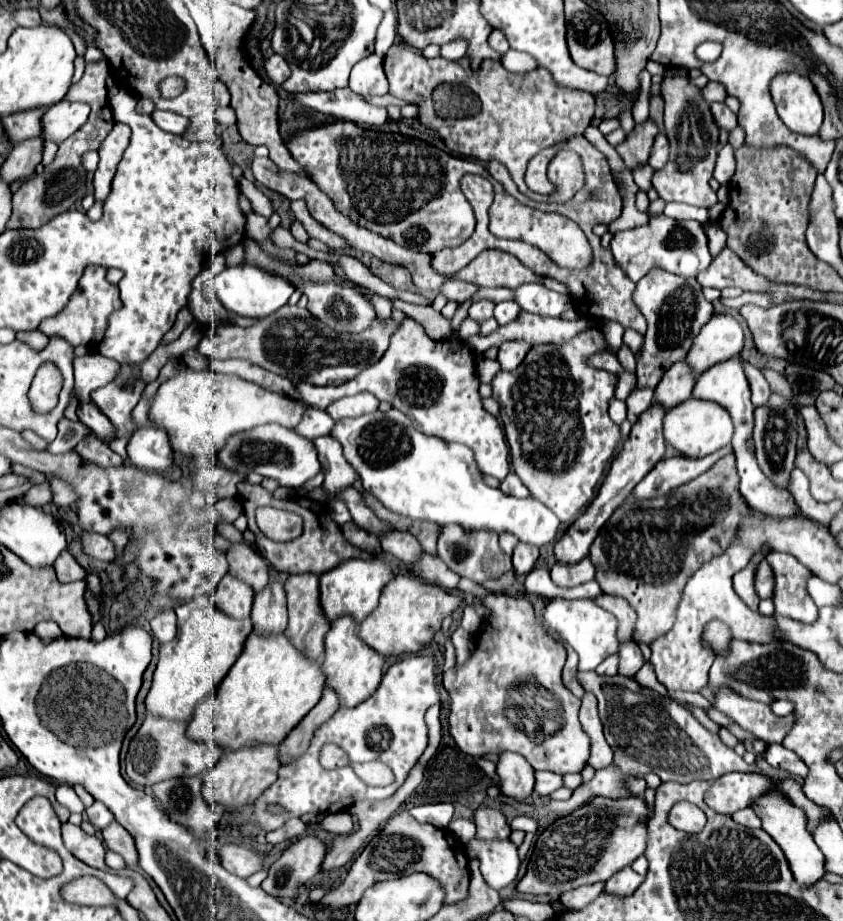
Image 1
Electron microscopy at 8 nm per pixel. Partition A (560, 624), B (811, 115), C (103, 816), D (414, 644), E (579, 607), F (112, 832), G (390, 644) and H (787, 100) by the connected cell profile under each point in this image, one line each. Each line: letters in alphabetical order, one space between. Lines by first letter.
A E
B H
C
D G
F

